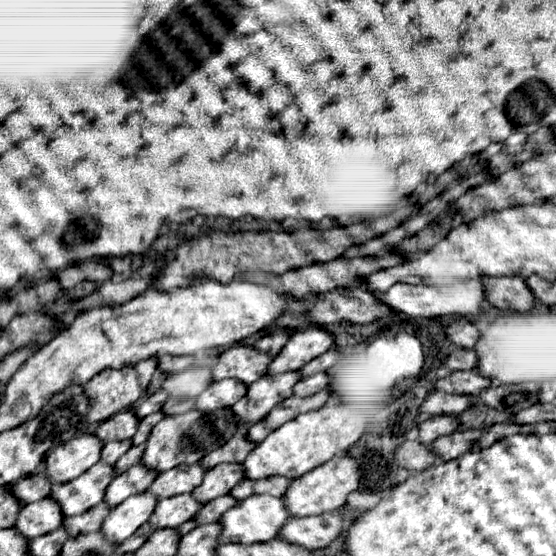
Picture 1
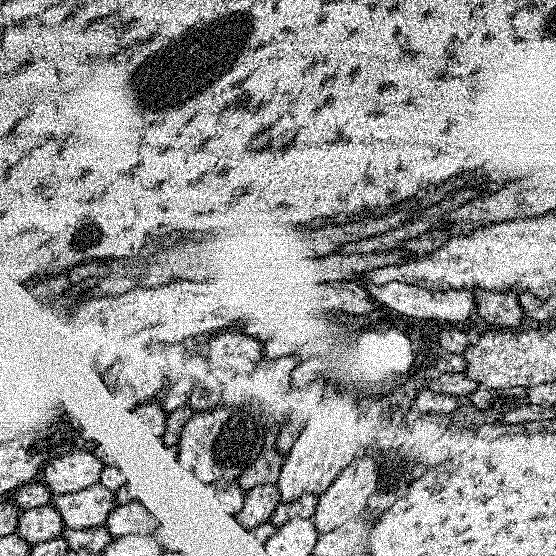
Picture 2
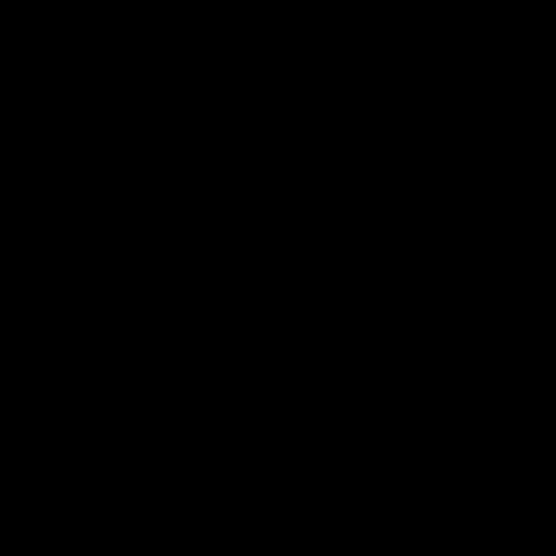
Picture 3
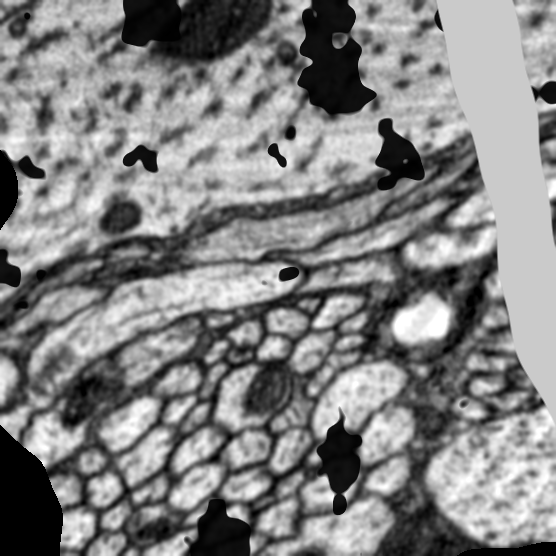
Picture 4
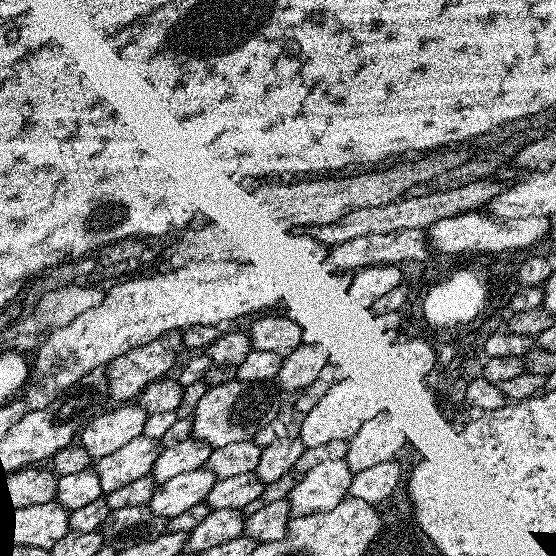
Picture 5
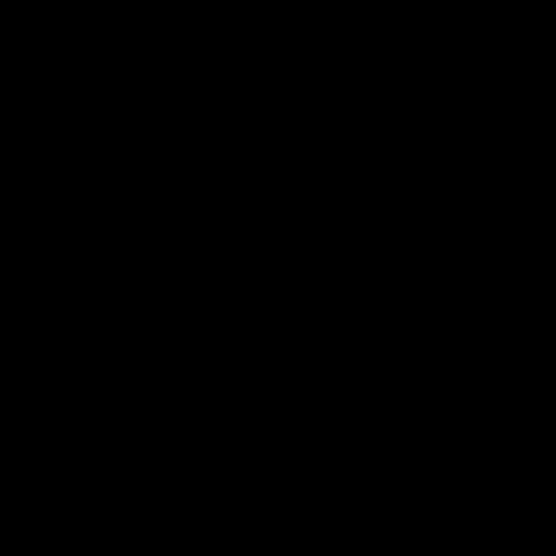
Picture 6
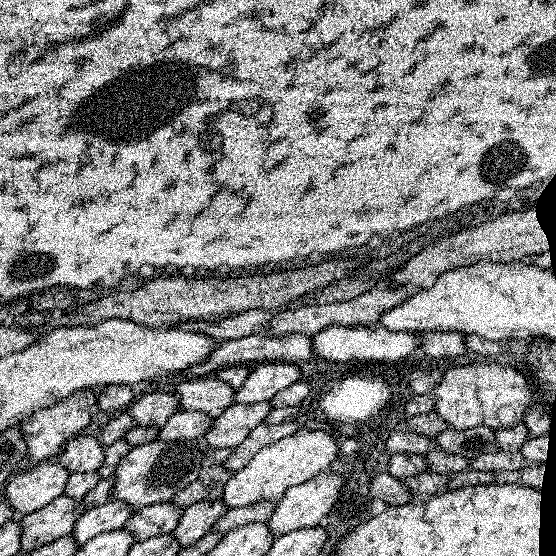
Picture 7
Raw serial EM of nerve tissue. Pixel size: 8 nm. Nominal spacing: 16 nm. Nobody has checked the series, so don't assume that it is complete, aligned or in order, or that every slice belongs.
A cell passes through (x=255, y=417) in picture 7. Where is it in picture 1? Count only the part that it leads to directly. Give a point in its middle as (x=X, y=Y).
(x=264, y=393)

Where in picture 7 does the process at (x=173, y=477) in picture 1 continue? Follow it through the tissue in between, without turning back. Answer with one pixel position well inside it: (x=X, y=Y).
(x=151, y=521)

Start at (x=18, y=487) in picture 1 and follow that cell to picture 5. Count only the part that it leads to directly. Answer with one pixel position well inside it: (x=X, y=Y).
(x=70, y=461)

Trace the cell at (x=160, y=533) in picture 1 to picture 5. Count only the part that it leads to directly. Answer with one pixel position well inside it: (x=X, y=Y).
(x=222, y=526)

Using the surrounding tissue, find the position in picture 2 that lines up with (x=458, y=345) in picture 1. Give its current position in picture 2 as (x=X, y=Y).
(x=446, y=350)

